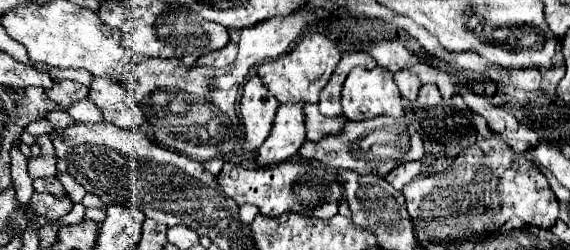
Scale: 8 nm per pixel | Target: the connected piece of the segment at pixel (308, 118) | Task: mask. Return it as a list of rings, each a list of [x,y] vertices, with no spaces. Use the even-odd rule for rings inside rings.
[[[306,104],[304,106],[304,124],[306,124],[306,140],[322,140],[324,136],[332,132],[340,132],[340,128],[346,124],[344,120],[332,120],[328,116],[320,116],[316,104]]]

